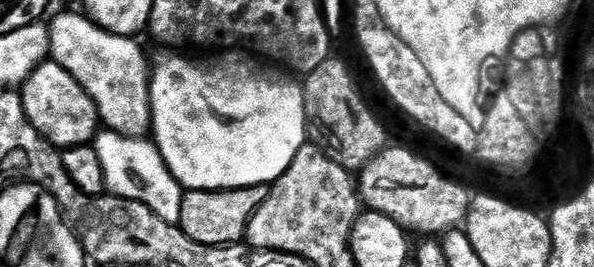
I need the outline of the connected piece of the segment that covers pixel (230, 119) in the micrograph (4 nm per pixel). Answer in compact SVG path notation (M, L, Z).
M166 52L166 55L152 66L152 97L150 100L150 113L152 115L152 138L158 151L162 154L166 166L172 172L174 179L186 190L239 190L245 186L265 186L273 184L296 160L296 152L307 145L308 127L306 124L306 95L303 87L293 82L295 79L281 78L278 74L269 74L265 65L246 58L218 58L222 56L210 56L207 62L193 62L190 58L181 58L181 53Z

